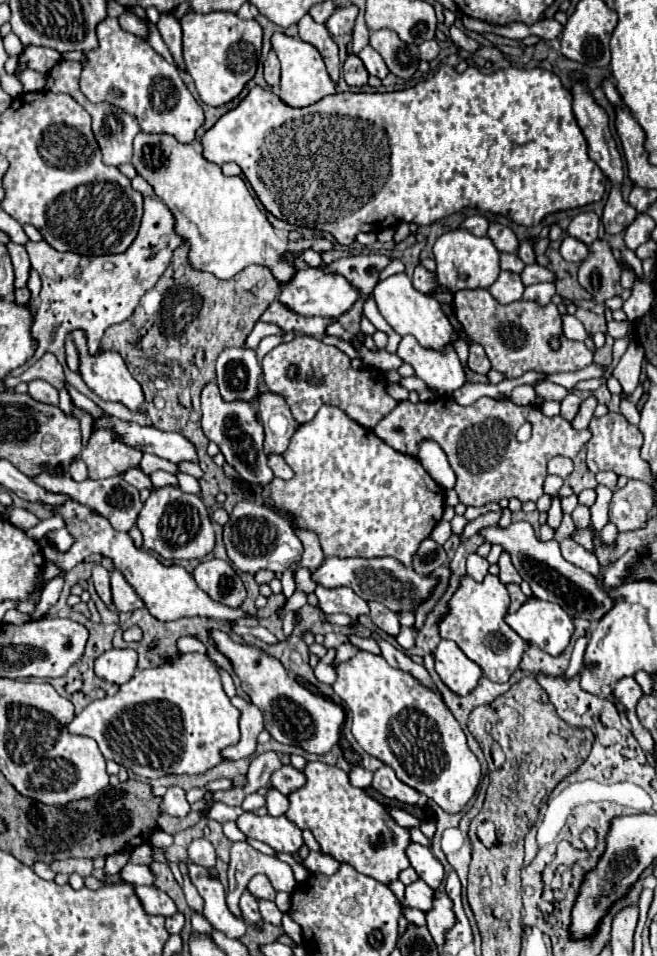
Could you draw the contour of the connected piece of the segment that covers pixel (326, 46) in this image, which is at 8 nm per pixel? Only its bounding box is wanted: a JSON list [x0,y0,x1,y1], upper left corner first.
[299,15,341,83]

